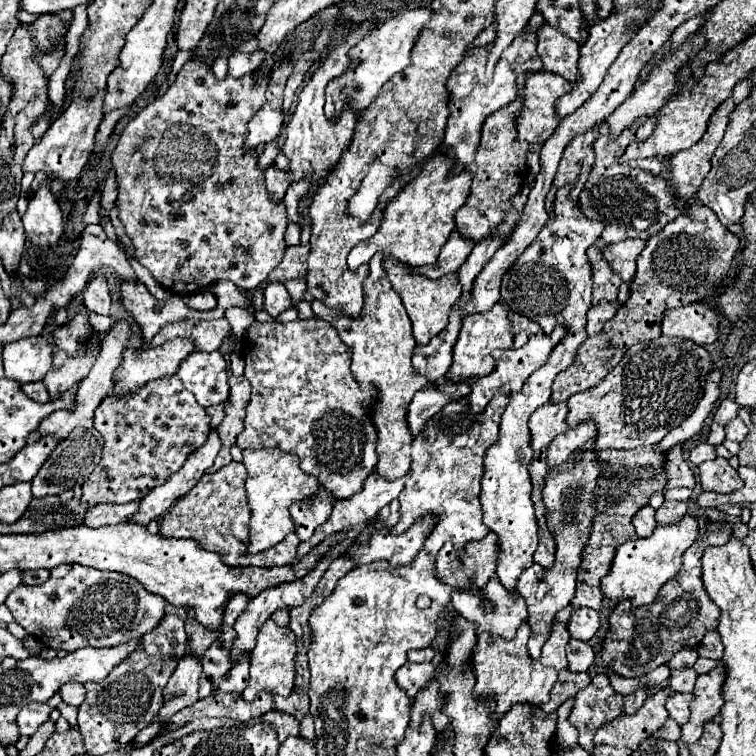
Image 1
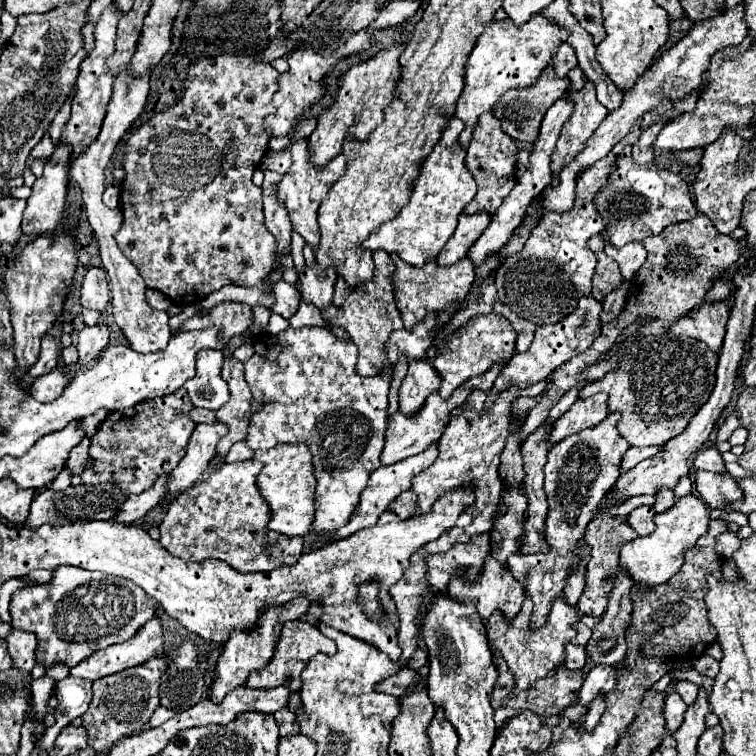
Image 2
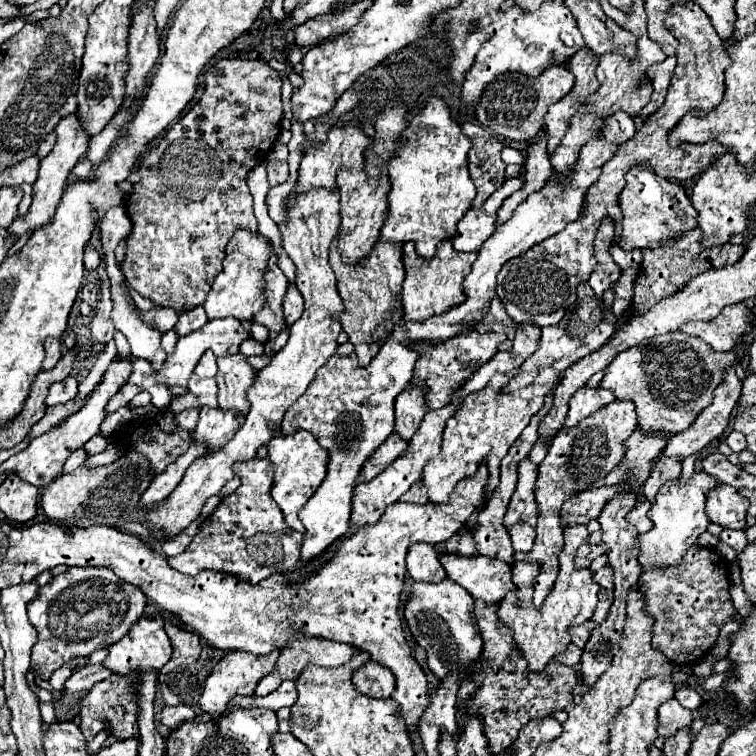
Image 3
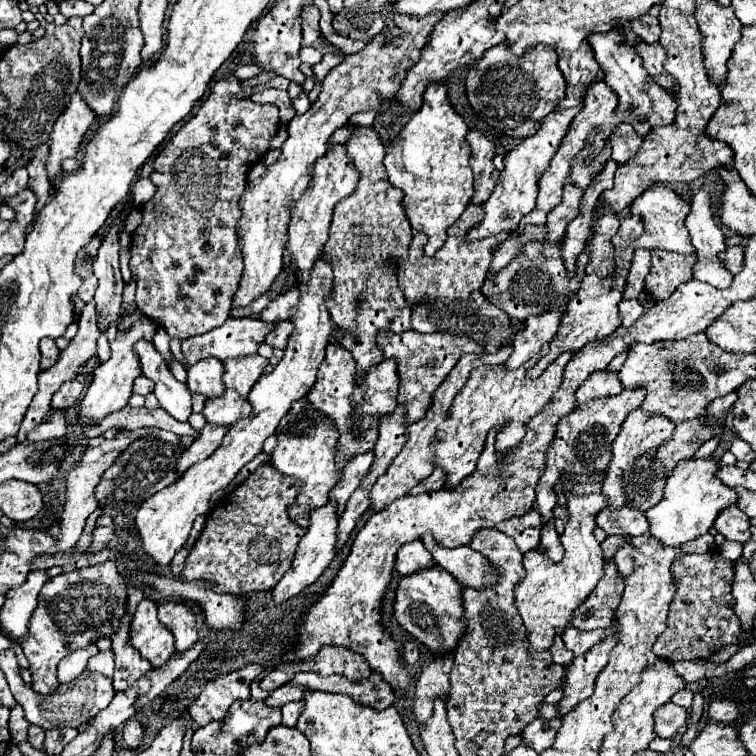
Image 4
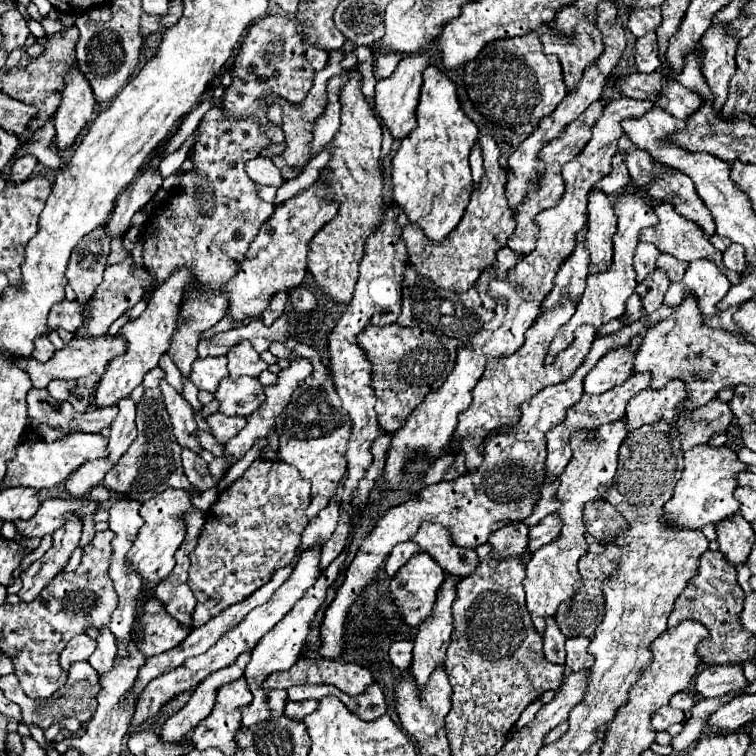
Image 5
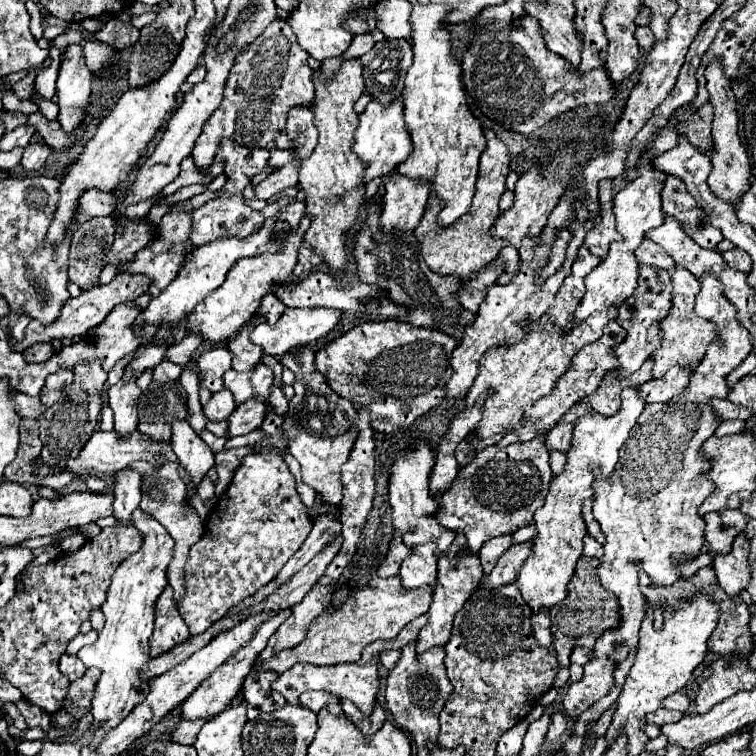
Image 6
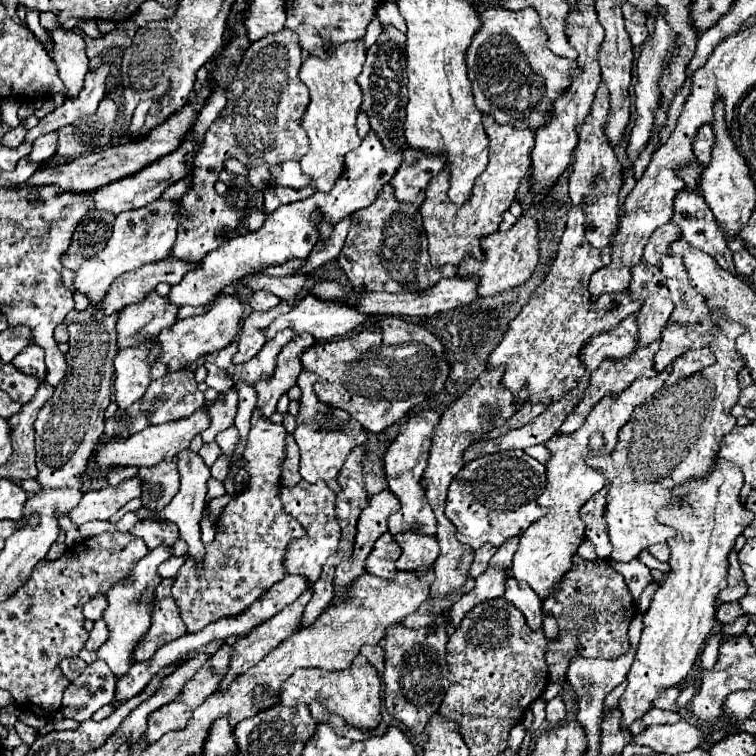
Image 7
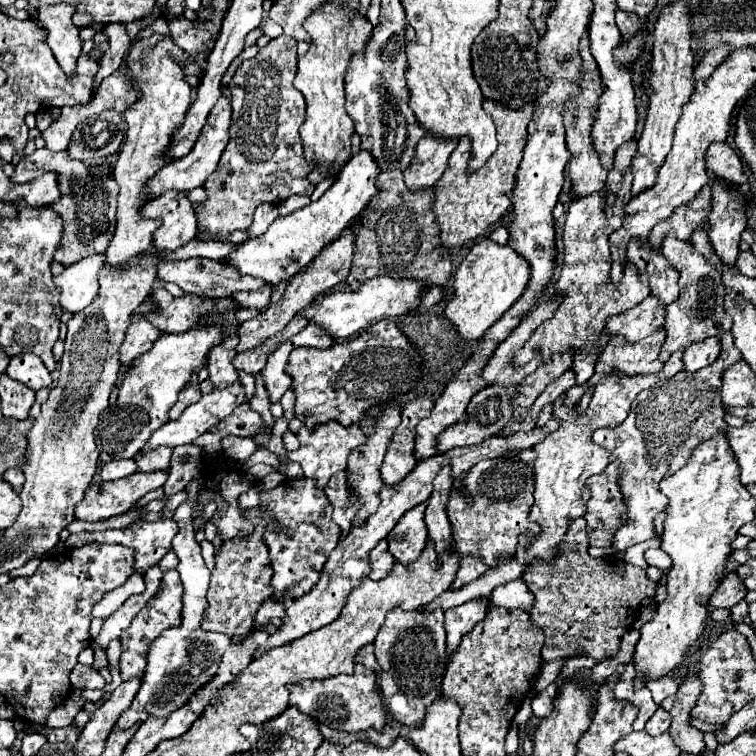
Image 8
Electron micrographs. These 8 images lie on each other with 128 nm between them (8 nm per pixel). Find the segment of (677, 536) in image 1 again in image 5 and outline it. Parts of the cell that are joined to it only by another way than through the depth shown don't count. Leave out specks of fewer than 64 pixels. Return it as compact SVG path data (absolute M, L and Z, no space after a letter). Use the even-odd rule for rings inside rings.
M698 444L684 454L684 472L680 482L676 484L672 500L664 506L670 524L688 526L688 528L704 528L706 524L716 524L718 520L732 516L738 512L738 500L734 498L734 490L738 488L736 476L748 470L746 464L738 460L738 454L728 446L710 446Z

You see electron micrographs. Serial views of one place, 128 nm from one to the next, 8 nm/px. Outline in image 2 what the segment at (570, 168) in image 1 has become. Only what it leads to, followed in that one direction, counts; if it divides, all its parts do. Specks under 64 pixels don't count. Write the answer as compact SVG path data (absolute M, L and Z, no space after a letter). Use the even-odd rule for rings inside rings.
M586 80L582 90L574 92L568 100L574 102L574 112L564 122L560 138L550 158L554 180L560 174L560 168L564 168L564 164L576 158L576 152L584 148L586 140L596 132L596 128L608 114L608 110L596 100L596 88L594 88L594 82L590 80Z

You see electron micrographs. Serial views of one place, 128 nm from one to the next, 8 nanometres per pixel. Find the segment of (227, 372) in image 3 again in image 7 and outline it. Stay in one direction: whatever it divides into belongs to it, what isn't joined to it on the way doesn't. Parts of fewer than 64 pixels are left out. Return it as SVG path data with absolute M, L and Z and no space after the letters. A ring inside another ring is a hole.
M280 302L276 308L272 308L268 312L250 312L238 334L238 352L234 354L232 362L242 364L242 362L248 362L252 356L256 356L256 352L260 352L260 348L266 342L264 330L272 324L272 320L276 316L286 314L288 310L292 310L292 304Z

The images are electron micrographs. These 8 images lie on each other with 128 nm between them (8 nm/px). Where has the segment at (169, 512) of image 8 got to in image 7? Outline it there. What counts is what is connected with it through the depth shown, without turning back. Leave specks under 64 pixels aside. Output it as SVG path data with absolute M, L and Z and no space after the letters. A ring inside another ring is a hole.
M140 520L136 526L130 530L132 536L142 538L148 546L148 550L154 550L158 546L168 546L172 548L176 542L176 526L174 524L162 524L156 520Z

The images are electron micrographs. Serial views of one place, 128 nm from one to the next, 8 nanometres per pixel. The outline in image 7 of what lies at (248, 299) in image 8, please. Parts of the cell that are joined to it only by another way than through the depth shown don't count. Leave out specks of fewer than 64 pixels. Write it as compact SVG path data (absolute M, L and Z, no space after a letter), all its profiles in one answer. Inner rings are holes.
M260 290L260 292L254 292L254 294L252 294L252 300L250 300L248 304L252 306L252 310L266 312L266 310L272 310L278 302L280 302L280 298L278 298L278 296L274 296L274 294L270 294L270 292Z

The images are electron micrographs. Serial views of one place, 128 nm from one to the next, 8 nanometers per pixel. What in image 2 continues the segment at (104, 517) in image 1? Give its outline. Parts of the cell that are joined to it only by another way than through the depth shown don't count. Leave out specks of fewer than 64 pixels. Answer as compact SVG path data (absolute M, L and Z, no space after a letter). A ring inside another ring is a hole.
M170 472L168 474L162 474L156 484L148 490L148 492L142 492L142 494L136 494L136 496L130 496L126 502L124 502L124 508L120 508L120 516L112 522L120 522L120 524L132 524L136 520L140 520L148 510L152 510L154 506L158 506L166 494L166 486L170 482Z

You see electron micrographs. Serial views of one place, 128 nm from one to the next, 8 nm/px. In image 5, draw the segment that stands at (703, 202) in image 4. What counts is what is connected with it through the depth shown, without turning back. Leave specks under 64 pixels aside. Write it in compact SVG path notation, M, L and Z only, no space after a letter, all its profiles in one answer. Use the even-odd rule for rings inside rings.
M696 260L696 262L692 262L692 264L688 266L686 276L682 278L682 282L671 283L669 286L664 296L664 304L678 306L673 305L673 300L679 300L679 286L682 286L684 292L686 292L686 290L694 290L694 292L696 292L696 296L698 296L698 306L700 306L700 312L702 312L702 316L704 316L704 324L706 324L706 326L724 328L724 330L730 330L730 332L740 332L740 330L738 330L738 324L732 320L732 314L738 310L738 306L732 306L732 310L724 310L724 312L718 312L718 310L716 310L716 304L728 294L730 282L728 282L728 278L726 278L712 262L708 262L708 260Z

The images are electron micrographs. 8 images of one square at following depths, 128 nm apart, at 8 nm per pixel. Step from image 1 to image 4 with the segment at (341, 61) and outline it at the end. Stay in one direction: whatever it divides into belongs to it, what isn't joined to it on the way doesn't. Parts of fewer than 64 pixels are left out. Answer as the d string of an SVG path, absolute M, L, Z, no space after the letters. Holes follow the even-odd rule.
M318 258L310 276L302 284L298 284L300 300L290 310L288 320L292 322L294 330L288 338L284 358L278 362L278 366L270 374L260 376L260 380L248 394L248 400L252 404L250 416L236 422L236 426L228 430L222 446L210 458L188 468L188 472L184 472L180 480L156 492L156 496L148 498L140 506L136 514L136 528L142 538L142 550L156 564L168 566L172 562L174 554L184 546L196 516L204 516L210 510L210 496L216 490L226 488L236 478L240 468L246 466L262 450L264 440L276 434L276 426L280 418L290 410L292 402L306 396L306 392L312 388L318 366L324 360L324 348L328 344L328 336L332 330L330 314L326 308L326 296L330 288L332 288L332 268L324 258Z

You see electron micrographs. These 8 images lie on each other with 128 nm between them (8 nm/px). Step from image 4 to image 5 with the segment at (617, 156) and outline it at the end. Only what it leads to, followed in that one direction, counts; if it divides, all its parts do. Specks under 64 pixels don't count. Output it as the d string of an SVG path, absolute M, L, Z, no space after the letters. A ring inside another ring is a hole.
M622 136L622 138L620 138L618 148L620 148L622 152L626 152L628 170L630 170L630 176L632 176L632 180L636 182L638 188L646 190L646 194L650 194L650 196L652 196L654 200L658 200L658 202L668 202L668 204L672 204L674 210L676 210L680 216L684 216L686 220L690 220L690 222L694 222L694 224L700 224L700 230L702 230L708 238L714 234L714 220L712 220L708 208L704 206L704 202L698 198L698 194L696 194L696 190L694 190L694 184L692 184L692 180L690 180L688 176L684 176L682 172L676 172L676 170L670 170L670 174L668 174L668 172L664 172L664 166L662 166L662 170L660 170L656 162L652 164L652 158L648 156L648 152L636 152L636 148L634 148L634 144L630 142L628 136Z

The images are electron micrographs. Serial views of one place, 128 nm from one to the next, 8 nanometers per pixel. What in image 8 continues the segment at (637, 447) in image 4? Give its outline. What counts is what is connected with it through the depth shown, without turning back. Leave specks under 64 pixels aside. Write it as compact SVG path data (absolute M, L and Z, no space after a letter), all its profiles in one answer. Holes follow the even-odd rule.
M712 336L712 338L706 338L702 342L696 342L692 346L688 346L684 350L684 370L686 372L696 372L708 364L712 364L718 354L722 350L722 344L720 344L720 338L718 336Z

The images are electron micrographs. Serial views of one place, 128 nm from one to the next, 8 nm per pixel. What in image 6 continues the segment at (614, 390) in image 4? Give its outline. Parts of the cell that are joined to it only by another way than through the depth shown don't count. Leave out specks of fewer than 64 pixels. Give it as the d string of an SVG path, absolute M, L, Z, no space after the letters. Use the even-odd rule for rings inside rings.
M640 266L640 276L638 276L638 288L634 294L626 300L628 312L624 316L624 304L620 306L618 322L628 330L628 336L622 344L616 346L616 358L618 358L618 368L622 370L622 376L630 376L636 372L646 358L652 356L652 352L660 346L660 322L662 318L668 316L672 302L670 302L670 292L672 292L672 282L670 274L662 268L652 268L652 266Z

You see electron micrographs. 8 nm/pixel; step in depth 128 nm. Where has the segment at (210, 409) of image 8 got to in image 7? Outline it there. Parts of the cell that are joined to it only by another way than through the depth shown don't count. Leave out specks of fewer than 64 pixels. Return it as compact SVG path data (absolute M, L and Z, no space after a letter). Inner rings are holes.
M210 404L198 408L192 416L188 418L182 418L182 420L174 420L174 422L166 422L166 424L160 424L160 426L150 426L146 428L144 432L138 432L136 436L130 436L128 440L108 440L104 446L98 448L96 456L94 456L94 462L100 464L100 466L154 466L158 464L160 460L172 460L178 452L182 452L190 440L204 432L210 424L210 416L206 412Z

